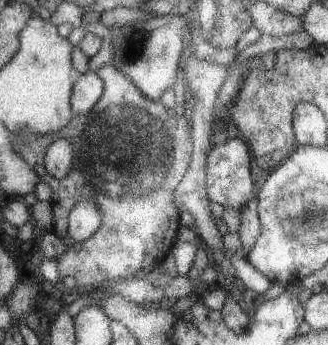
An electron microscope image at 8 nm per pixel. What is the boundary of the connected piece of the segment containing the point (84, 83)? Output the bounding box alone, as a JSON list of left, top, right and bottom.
[71,70,104,116]

